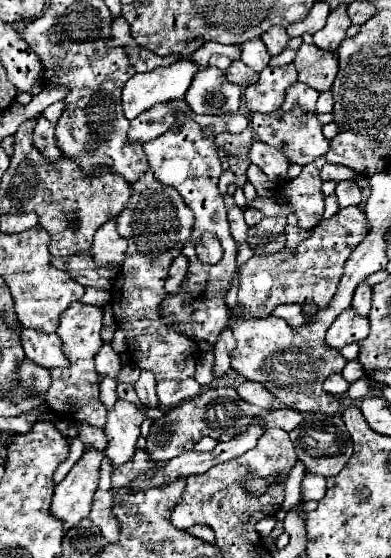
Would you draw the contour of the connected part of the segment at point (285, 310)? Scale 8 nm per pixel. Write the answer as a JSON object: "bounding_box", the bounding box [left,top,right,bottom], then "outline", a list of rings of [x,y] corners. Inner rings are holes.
{"bounding_box":[273,305,315,327],"outline":[[[279,305],[279,309],[275,309],[273,315],[285,319],[289,327],[301,327],[305,323],[315,321],[315,315],[305,315],[301,311],[301,305]]]}

